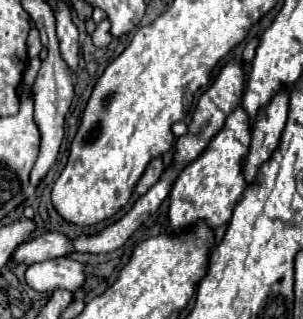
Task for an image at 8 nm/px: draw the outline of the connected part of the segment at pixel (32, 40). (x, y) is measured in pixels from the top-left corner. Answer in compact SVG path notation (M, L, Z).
M31 29L29 31L29 39L27 39L27 53L29 53L29 57L37 57L41 53L41 49L43 49L43 45L39 41L39 31Z

